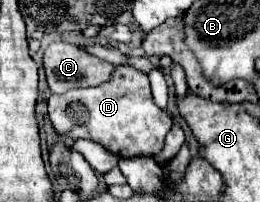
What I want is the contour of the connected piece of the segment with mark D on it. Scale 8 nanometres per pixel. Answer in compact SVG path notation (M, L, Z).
M129 66L115 68L113 78L97 88L73 88L61 96L51 96L49 118L61 136L93 140L119 158L155 156L173 126L171 116L153 102L147 74Z

